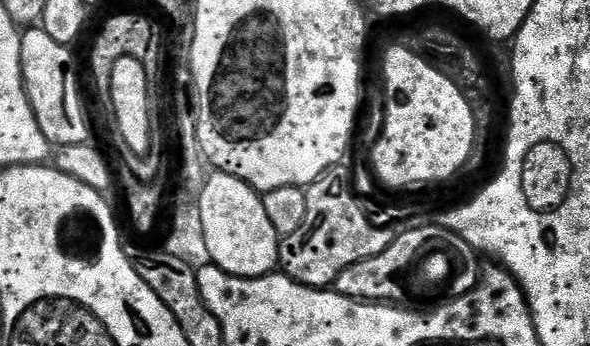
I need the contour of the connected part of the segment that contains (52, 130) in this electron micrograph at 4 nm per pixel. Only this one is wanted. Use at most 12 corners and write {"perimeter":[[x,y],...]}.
{"perimeter":[[42,27],[21,33],[21,71],[52,146],[86,145],[75,57]]}

